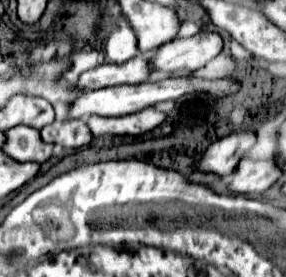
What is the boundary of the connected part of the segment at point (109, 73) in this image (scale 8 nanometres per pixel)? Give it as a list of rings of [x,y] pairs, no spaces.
[[[137,56],[123,64],[101,64],[95,70],[87,70],[79,76],[77,86],[81,90],[99,90],[119,84],[139,84],[149,76],[151,76],[151,66],[147,66],[147,58]]]

